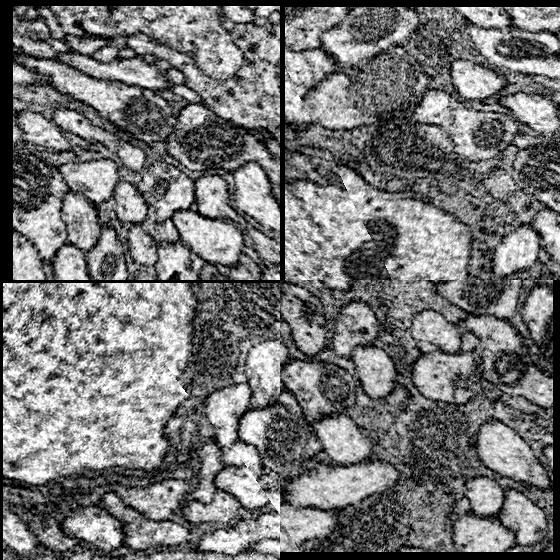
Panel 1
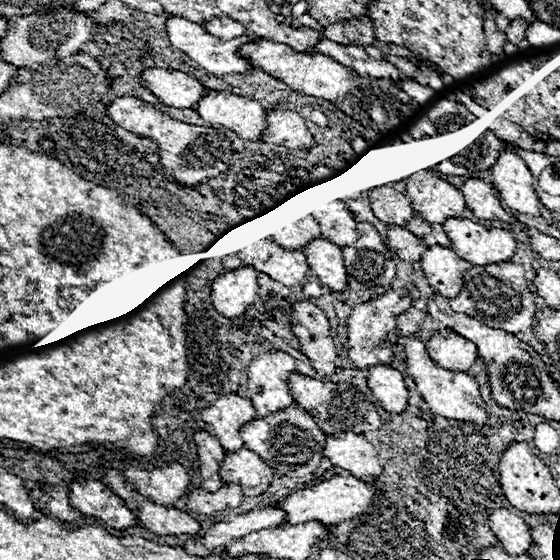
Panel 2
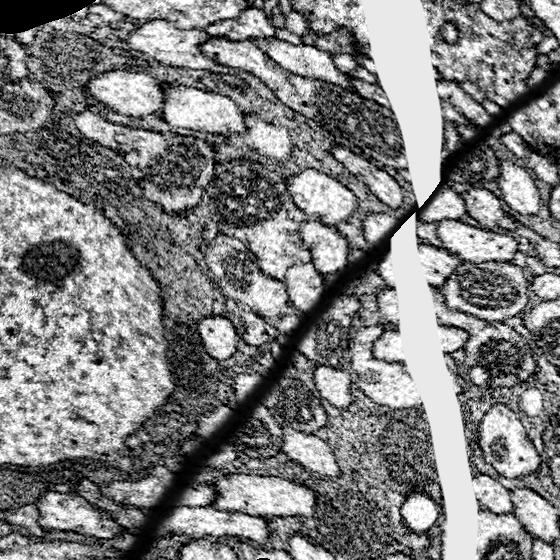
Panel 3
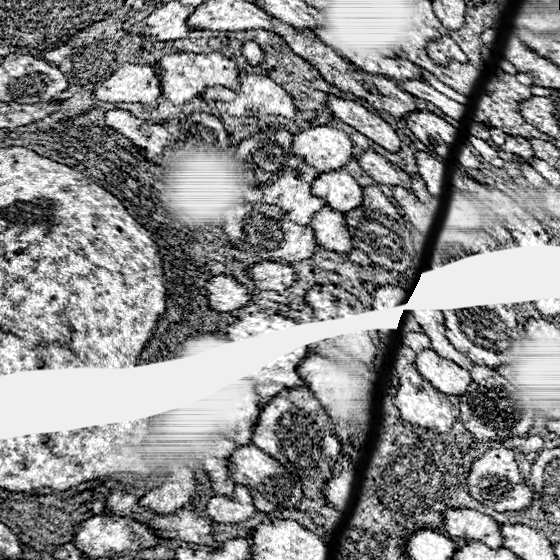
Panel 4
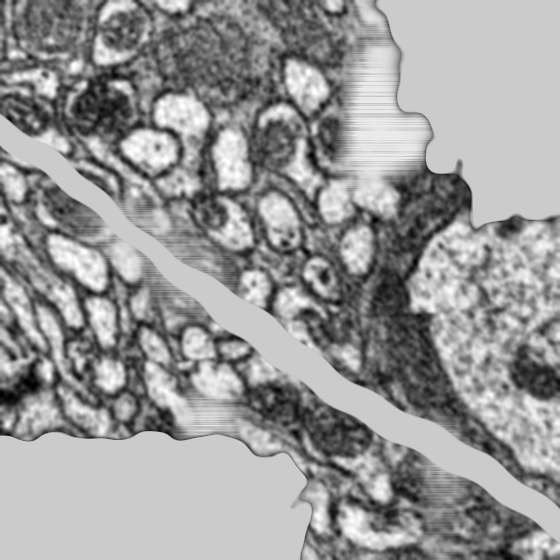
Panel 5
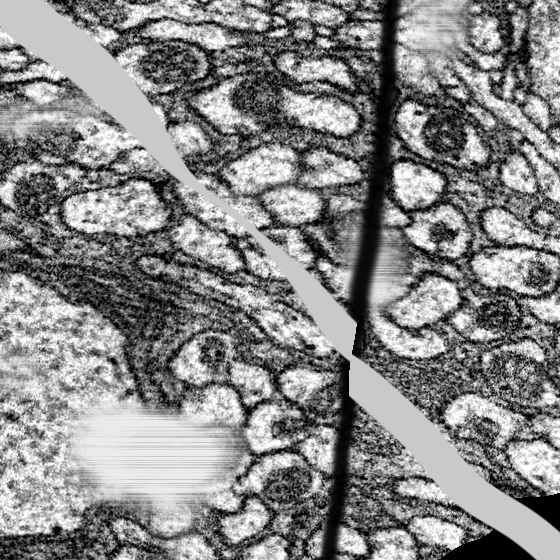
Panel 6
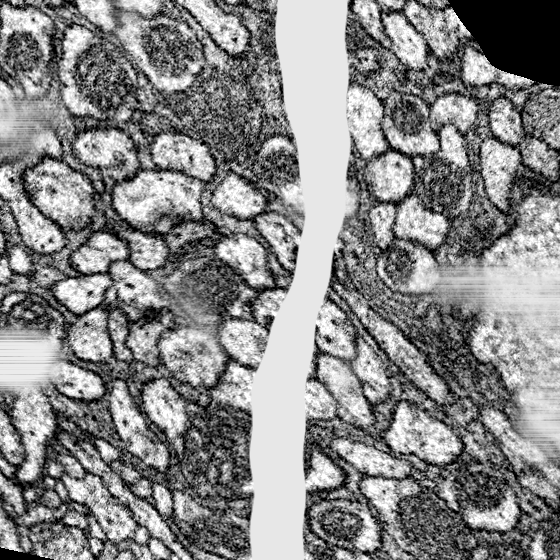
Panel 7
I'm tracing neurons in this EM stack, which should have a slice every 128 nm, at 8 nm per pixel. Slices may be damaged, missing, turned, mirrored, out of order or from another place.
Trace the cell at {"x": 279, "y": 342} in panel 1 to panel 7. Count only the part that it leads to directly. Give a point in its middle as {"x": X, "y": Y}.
{"x": 383, "y": 216}

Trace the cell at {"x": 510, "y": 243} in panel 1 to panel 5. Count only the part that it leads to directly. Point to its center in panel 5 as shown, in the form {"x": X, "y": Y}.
{"x": 357, "y": 252}

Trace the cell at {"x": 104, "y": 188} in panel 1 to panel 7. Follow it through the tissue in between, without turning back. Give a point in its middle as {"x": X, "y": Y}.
{"x": 311, "y": 400}

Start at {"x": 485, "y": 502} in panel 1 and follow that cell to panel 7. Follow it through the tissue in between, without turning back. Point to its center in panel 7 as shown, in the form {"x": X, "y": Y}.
{"x": 167, "y": 50}

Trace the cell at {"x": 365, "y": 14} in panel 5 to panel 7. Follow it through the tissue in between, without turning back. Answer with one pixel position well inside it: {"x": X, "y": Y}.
{"x": 408, "y": 45}

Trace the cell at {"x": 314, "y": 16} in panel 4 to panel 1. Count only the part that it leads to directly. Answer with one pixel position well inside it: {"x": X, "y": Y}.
{"x": 484, "y": 15}

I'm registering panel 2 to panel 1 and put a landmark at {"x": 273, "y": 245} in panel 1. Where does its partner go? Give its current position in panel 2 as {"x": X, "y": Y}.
{"x": 551, "y": 241}

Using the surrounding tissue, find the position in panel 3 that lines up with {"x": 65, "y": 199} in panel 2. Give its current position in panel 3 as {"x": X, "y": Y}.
{"x": 64, "y": 215}

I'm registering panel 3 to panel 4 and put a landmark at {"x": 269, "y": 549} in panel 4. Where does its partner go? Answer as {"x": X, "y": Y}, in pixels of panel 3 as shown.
{"x": 203, "y": 497}

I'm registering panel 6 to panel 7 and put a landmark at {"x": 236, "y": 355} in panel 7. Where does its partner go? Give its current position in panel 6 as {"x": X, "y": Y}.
{"x": 274, "y": 191}

